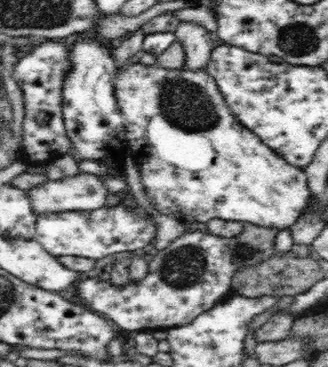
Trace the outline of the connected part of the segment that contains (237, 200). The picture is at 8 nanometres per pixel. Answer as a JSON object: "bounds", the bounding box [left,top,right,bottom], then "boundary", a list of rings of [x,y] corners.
{"bounds":[113,63,311,230],"boundary":[[[130,63],[127,67],[122,67],[113,78],[115,88],[115,97],[117,98],[118,107],[121,114],[124,115],[126,130],[126,141],[128,148],[133,152],[140,169],[142,184],[146,189],[146,194],[150,202],[160,214],[176,218],[181,223],[184,222],[204,222],[207,223],[212,219],[222,219],[225,221],[249,222],[252,225],[263,226],[266,228],[284,230],[290,229],[291,226],[301,217],[301,214],[311,205],[311,194],[308,189],[308,180],[302,169],[291,166],[284,158],[280,157],[274,150],[261,141],[261,138],[253,134],[249,128],[241,124],[230,107],[227,106],[226,99],[218,85],[216,79],[208,73],[207,69],[168,69],[156,67],[154,65],[146,66],[142,63]]]}

